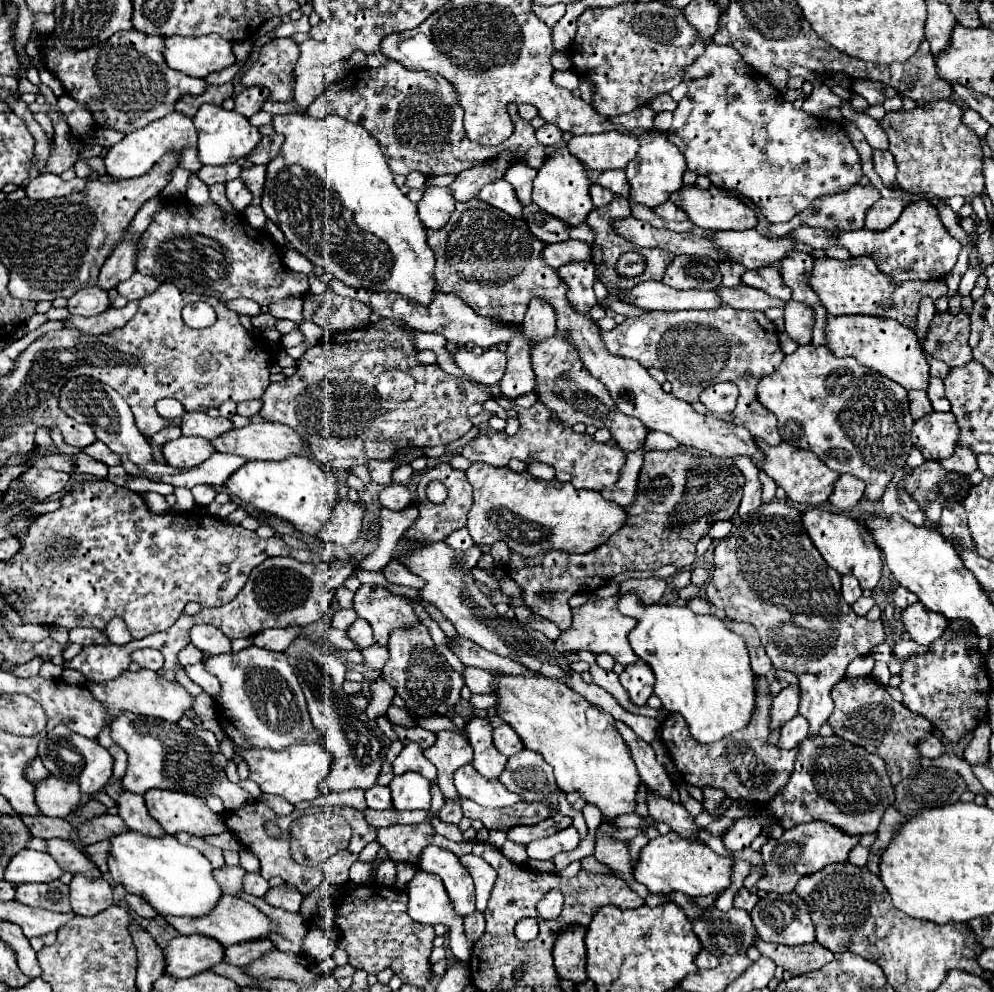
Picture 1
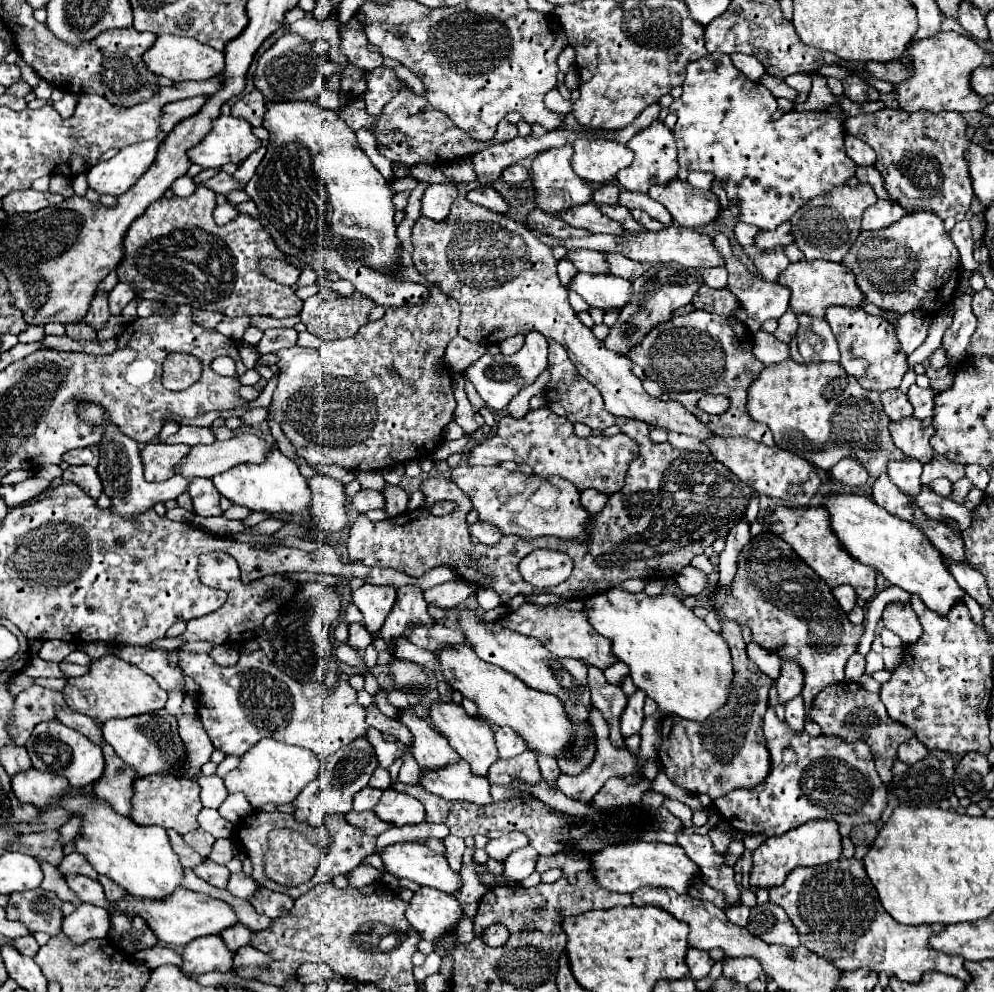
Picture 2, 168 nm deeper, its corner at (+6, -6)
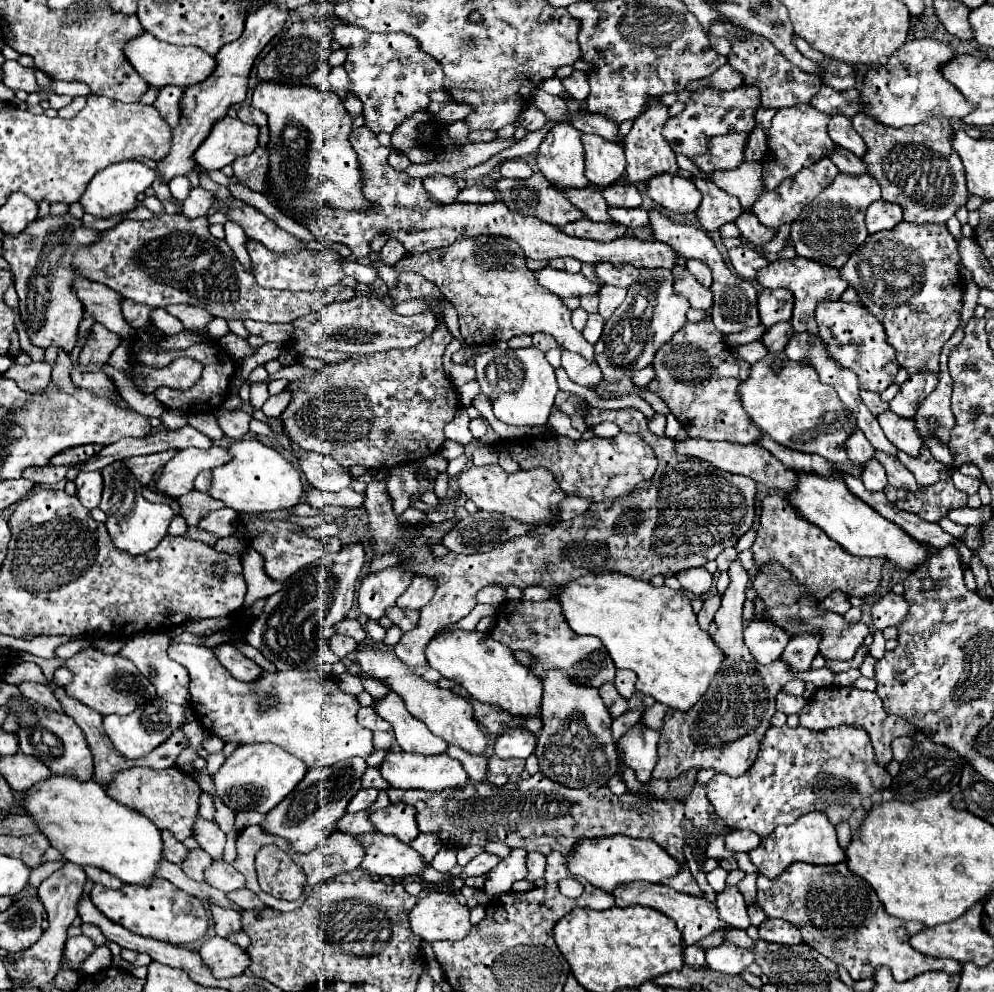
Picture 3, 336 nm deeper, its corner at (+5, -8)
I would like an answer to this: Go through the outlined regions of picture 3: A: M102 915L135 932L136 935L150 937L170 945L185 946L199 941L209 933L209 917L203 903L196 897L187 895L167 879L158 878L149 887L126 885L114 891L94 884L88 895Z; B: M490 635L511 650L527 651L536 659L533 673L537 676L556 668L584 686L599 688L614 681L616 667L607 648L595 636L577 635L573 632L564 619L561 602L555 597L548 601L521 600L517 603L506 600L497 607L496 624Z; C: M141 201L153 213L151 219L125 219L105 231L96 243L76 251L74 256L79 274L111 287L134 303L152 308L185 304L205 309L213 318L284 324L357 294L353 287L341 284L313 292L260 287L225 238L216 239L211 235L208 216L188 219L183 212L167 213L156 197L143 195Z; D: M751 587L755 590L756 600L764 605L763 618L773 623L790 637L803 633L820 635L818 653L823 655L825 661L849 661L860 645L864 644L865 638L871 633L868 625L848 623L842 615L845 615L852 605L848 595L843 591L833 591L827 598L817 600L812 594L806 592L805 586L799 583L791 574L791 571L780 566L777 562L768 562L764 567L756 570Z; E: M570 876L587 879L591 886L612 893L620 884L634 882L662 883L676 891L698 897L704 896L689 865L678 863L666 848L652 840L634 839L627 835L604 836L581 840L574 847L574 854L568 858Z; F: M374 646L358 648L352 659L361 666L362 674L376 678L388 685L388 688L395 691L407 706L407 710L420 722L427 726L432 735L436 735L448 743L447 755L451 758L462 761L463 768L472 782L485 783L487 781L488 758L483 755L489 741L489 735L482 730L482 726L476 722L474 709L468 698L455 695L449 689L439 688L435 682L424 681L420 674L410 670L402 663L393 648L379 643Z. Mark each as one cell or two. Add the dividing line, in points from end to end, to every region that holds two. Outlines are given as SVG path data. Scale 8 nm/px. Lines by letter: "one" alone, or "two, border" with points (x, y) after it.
A: one
B: one
C: one
D: two, border (821, 601), (820, 606), (823, 609), (838, 612), (841, 615)
E: two, border (682, 864), (677, 874), (673, 877), (665, 878), (661, 882)
F: two, border (449, 745), (455, 744), (470, 754), (482, 755)

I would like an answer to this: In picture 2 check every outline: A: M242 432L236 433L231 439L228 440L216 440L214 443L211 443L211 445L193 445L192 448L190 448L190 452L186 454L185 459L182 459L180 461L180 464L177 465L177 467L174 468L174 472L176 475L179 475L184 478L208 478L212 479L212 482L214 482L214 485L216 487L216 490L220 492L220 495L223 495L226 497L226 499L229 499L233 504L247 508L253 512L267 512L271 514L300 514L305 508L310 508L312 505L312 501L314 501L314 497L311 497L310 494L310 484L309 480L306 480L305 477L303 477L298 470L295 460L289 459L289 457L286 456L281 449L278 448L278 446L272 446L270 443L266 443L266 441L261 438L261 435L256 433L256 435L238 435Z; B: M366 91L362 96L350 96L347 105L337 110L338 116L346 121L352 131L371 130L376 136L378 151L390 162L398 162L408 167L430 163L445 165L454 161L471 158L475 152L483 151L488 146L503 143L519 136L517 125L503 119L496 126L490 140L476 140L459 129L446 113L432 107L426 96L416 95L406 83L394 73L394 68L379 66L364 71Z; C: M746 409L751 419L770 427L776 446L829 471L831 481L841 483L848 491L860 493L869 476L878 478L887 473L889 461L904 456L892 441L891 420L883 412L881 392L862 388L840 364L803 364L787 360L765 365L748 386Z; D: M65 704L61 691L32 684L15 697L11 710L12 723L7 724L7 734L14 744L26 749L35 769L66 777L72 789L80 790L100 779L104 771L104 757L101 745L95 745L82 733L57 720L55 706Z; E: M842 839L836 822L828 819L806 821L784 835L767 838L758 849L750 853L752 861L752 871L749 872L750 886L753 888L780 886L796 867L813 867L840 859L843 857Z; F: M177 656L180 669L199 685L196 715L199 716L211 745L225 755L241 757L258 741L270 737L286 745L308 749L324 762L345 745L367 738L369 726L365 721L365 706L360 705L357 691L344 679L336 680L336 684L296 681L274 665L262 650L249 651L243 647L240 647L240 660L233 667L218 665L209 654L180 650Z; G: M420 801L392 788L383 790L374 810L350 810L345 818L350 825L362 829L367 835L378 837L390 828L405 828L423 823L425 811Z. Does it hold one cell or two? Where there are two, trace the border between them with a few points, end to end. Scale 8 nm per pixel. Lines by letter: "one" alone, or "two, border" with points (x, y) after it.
A: two, border (273, 446), (267, 452), (262, 462), (241, 462), (219, 472), (211, 478)
B: two, border (406, 88), (399, 91), (376, 118), (365, 110), (363, 96)
C: two, border (828, 470), (843, 456), (854, 456), (861, 462), (869, 475)
D: two, border (56, 720), (42, 721), (36, 724), (23, 745)
E: one
F: one
G: two, border (373, 810), (379, 818), (393, 827)

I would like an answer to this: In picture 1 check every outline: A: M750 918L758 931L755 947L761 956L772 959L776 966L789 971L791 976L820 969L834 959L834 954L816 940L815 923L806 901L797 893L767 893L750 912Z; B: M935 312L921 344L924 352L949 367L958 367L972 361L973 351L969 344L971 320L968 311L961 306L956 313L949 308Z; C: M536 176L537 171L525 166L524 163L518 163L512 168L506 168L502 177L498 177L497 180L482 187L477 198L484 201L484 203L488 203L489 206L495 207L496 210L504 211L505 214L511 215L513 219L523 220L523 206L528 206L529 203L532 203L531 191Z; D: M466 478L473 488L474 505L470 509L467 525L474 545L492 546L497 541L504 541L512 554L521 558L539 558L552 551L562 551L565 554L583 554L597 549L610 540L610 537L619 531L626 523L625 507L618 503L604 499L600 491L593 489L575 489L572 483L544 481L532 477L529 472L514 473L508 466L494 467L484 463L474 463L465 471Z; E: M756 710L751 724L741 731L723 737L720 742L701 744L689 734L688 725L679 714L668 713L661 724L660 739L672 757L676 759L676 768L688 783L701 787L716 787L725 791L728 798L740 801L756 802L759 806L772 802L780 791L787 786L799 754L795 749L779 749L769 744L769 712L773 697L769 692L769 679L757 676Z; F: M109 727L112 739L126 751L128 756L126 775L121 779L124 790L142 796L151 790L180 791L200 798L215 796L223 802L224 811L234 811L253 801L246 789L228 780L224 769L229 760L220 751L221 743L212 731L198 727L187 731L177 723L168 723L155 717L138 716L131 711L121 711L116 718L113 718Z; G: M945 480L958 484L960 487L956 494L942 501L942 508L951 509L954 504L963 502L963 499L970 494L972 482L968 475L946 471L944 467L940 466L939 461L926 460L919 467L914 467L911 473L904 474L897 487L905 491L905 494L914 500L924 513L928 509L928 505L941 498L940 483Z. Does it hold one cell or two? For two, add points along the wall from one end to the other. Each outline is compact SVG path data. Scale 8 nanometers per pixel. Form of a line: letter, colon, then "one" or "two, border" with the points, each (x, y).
A: two, border (757, 938), (788, 945), (814, 941)
B: one
C: two, border (502, 176), (512, 188), (522, 206)
D: one
E: one
F: one
G: one

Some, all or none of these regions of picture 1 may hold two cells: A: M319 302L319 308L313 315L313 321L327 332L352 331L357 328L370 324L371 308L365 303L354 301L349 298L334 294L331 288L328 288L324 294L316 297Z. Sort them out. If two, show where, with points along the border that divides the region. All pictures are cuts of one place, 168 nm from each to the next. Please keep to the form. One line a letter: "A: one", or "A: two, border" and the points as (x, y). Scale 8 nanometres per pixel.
A: one

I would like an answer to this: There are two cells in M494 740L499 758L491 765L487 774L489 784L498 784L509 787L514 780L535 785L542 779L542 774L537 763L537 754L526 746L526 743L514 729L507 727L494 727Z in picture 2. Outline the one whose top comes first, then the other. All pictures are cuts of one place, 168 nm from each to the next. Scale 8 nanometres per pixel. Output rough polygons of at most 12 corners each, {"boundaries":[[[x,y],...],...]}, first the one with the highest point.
{"boundaries":[[[494,727],[500,759],[510,759],[528,746],[514,729]],[[530,749],[498,758],[489,784],[509,787],[514,780],[535,785],[542,779],[537,754]]]}

